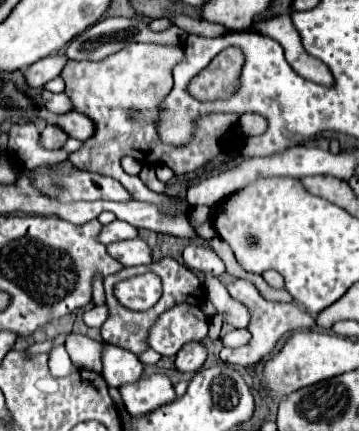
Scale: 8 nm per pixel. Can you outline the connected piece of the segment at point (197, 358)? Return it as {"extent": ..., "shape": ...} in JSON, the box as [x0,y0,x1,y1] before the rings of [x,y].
{"extent":[176,343,206,373],"shape":[[[186,343],[176,355],[176,369],[180,373],[196,373],[206,361],[206,349],[202,343]]]}

